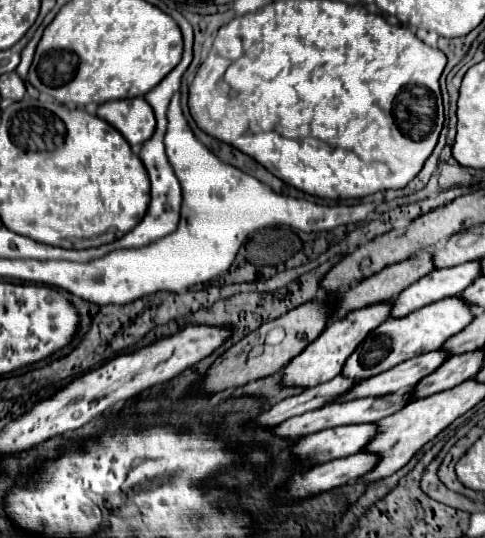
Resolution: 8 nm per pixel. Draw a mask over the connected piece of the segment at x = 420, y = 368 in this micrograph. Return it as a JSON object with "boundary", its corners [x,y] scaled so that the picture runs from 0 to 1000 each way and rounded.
{"boundary":[[[901,649],[901,652],[885,652],[876,660],[864,660],[856,667],[839,667],[831,675],[823,675],[823,682],[810,682],[806,690],[794,690],[765,704],[748,704],[748,719],[732,719],[732,727],[724,727],[724,734],[715,734],[715,742],[765,738],[765,734],[790,738],[790,734],[814,730],[835,719],[856,719],[872,701],[901,690],[926,664],[930,664],[930,656]]]}

